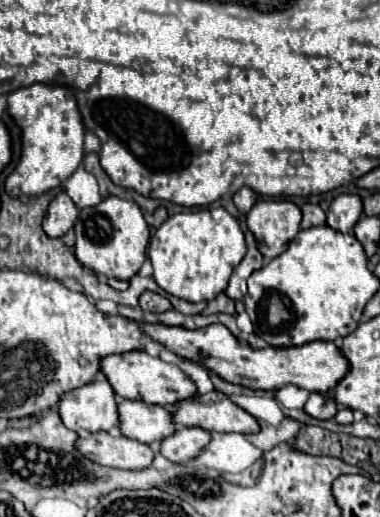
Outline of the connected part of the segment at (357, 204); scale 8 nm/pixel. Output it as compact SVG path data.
M340 194L328 210L328 226L346 234L354 228L362 214L362 200L356 194Z

